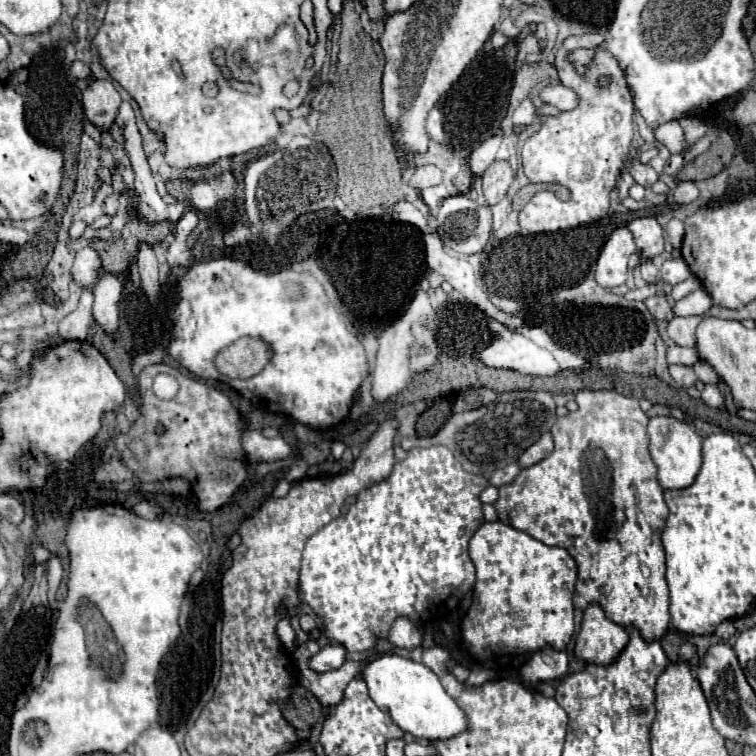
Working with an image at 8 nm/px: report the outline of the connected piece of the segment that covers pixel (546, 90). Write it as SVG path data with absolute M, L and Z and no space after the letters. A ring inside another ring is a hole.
M556 83L556 85L546 85L540 89L540 99L542 103L548 103L548 105L554 105L558 107L560 111L570 111L576 107L578 103L578 97L572 89Z

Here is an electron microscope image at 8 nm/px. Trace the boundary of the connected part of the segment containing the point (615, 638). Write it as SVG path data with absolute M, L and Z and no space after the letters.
M590 605L584 611L582 627L576 637L574 655L592 665L610 665L628 643L624 627L606 619L600 605Z

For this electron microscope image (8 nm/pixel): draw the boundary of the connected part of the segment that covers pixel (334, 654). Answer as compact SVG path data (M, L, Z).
M330 643L324 649L320 649L316 655L310 657L310 669L314 669L316 673L326 673L332 669L338 669L344 663L344 655L346 649L338 643Z

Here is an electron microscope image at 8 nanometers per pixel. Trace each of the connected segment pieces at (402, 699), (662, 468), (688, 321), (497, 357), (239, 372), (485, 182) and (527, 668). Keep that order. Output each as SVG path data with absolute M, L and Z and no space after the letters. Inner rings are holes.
M380 653L376 659L366 663L362 679L368 685L370 699L390 715L390 719L404 729L404 733L414 735L416 739L450 739L466 729L466 715L456 705L456 701L444 691L440 679L426 665L412 659L404 659L396 653Z
M652 417L648 423L648 451L656 465L656 479L662 489L684 489L692 485L702 465L702 437L686 423L672 417Z
M674 317L668 323L668 337L680 347L696 345L696 325L702 317Z
M486 317L486 329L490 331L490 341L488 345L476 353L476 361L486 365L486 367L498 367L498 369L514 369L518 373L524 373L524 375L558 375L562 369L558 365L558 361L552 357L550 351L538 347L536 343L532 343L530 339L510 331L508 327L504 327L502 323L498 323L496 319L492 317Z
M242 337L216 357L216 367L220 371L234 371L234 377L248 379L256 375L268 363L268 359L270 351L266 343L260 339Z
M494 161L482 175L482 189L488 205L502 201L514 181L514 171L508 161Z
M546 647L544 651L536 651L532 655L532 659L520 669L520 679L524 683L536 685L540 681L562 679L566 673L568 673L568 657L566 657L566 653ZM542 653L546 653L550 659L542 659Z

